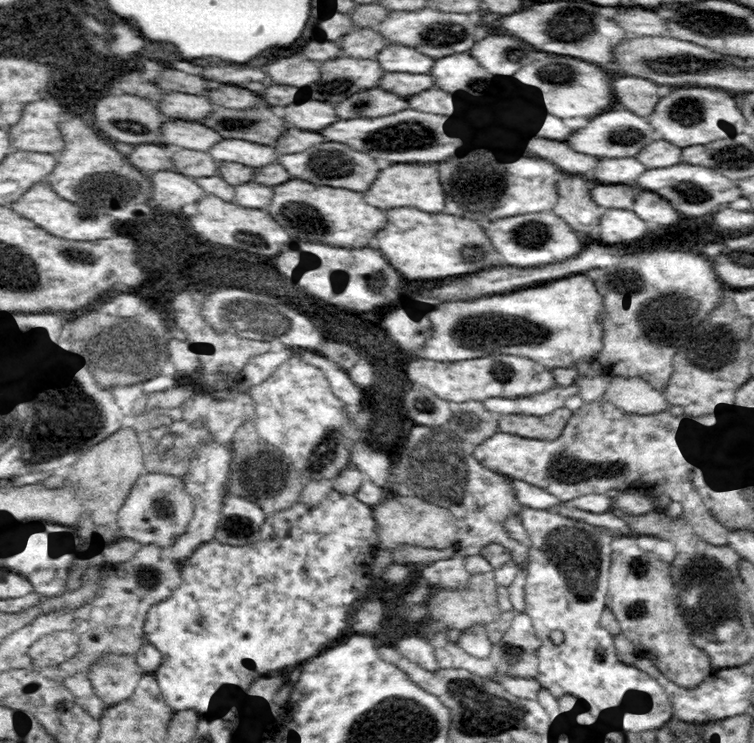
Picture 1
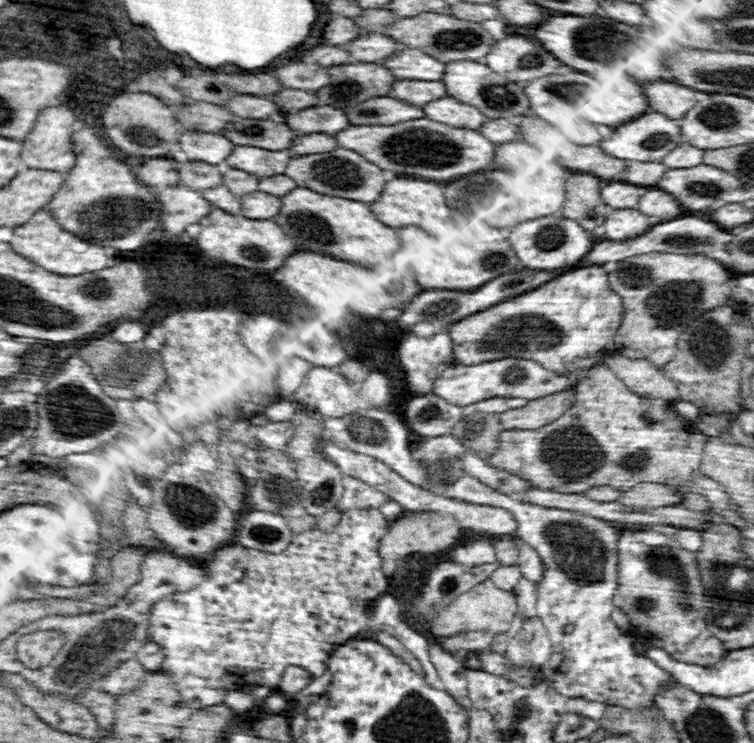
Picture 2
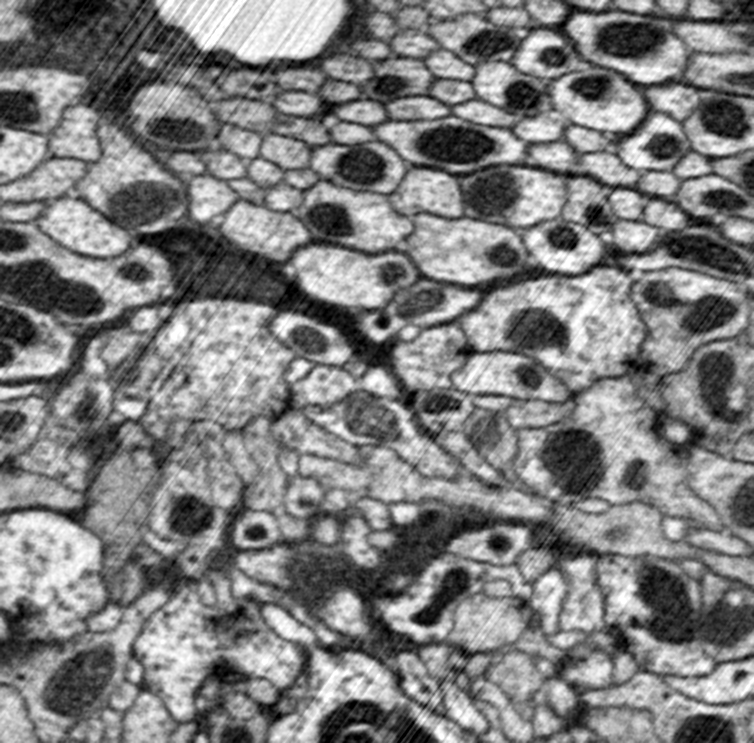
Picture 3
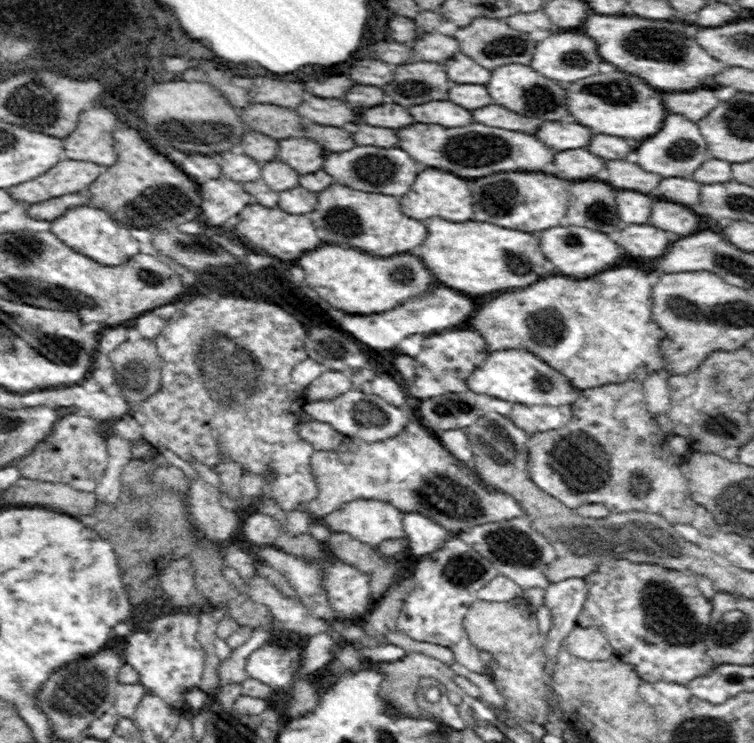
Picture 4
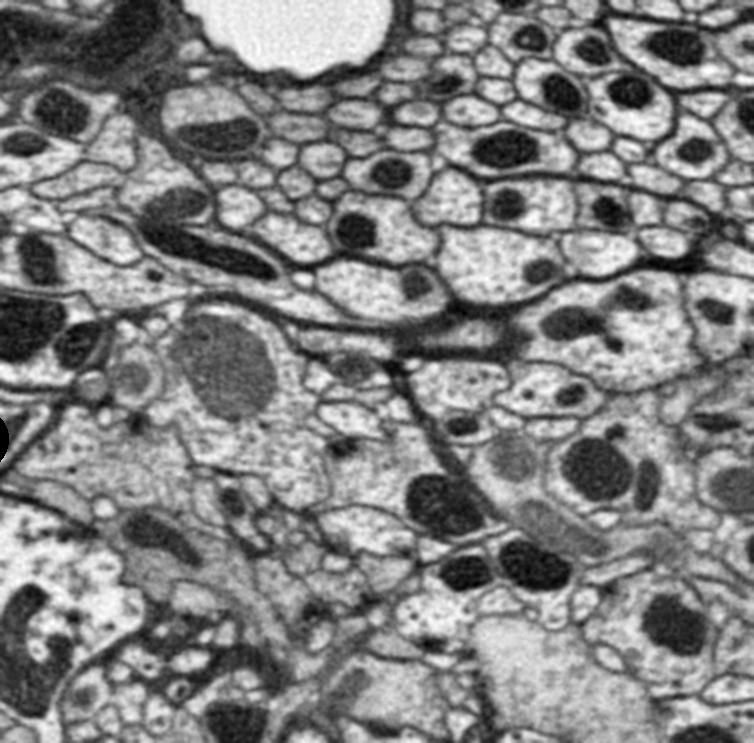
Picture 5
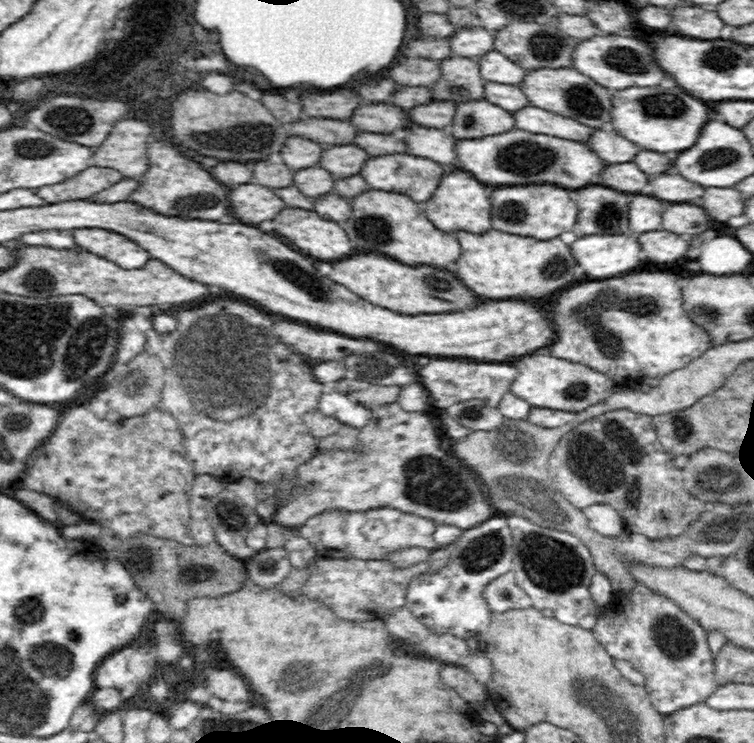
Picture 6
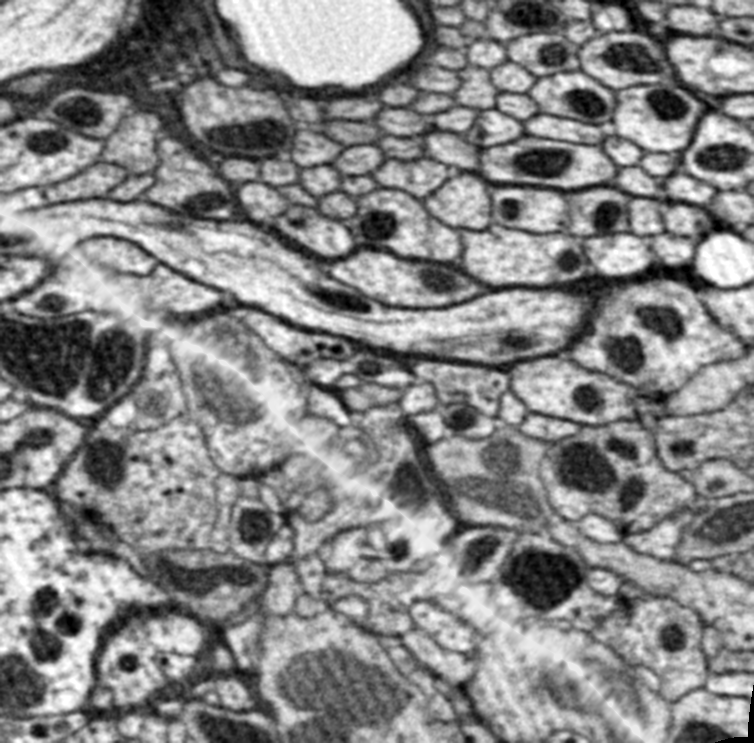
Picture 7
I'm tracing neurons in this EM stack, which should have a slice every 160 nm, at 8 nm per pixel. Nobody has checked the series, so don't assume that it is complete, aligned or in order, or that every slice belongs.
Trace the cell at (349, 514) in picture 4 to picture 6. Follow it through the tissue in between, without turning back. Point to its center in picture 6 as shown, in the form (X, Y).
(371, 535)

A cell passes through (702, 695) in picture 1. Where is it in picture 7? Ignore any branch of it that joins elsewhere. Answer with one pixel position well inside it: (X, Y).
(742, 686)

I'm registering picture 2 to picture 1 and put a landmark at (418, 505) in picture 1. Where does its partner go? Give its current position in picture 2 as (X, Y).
(417, 508)

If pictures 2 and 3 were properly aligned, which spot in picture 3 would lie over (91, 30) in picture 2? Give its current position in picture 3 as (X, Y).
(96, 29)

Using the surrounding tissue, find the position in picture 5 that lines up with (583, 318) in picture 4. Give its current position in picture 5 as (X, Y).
(591, 320)

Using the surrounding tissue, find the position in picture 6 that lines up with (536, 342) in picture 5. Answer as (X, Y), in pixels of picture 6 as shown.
(534, 335)

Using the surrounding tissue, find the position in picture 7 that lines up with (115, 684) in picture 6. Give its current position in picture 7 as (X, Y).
(124, 676)

